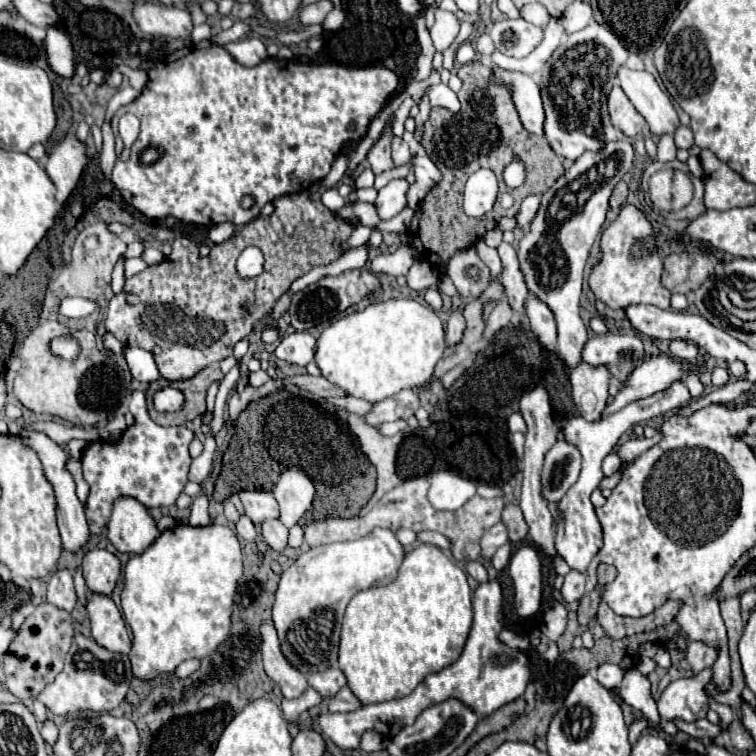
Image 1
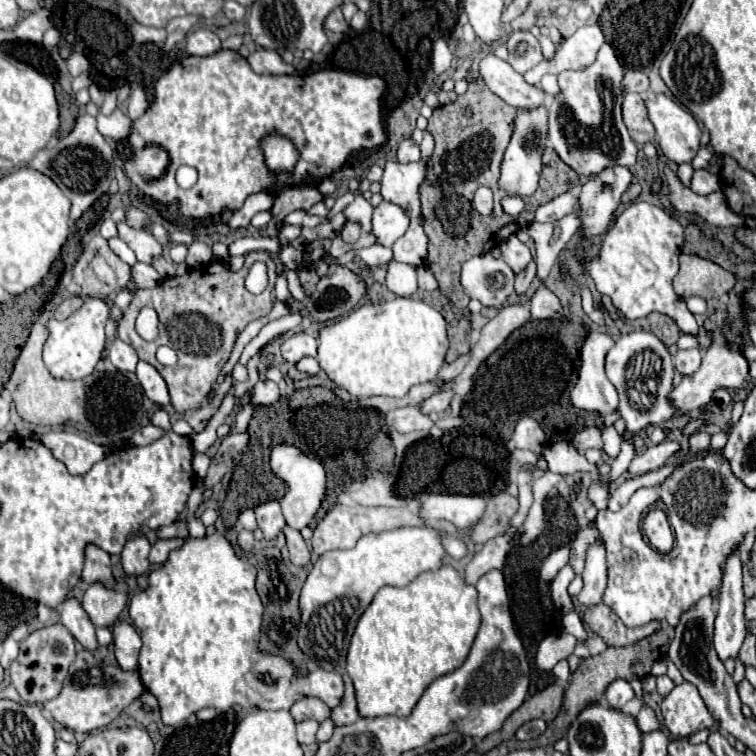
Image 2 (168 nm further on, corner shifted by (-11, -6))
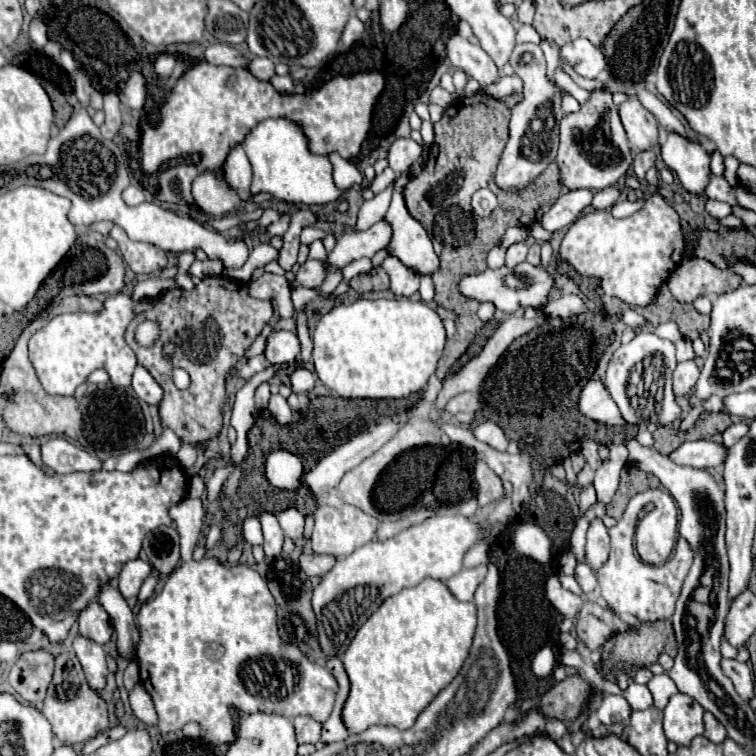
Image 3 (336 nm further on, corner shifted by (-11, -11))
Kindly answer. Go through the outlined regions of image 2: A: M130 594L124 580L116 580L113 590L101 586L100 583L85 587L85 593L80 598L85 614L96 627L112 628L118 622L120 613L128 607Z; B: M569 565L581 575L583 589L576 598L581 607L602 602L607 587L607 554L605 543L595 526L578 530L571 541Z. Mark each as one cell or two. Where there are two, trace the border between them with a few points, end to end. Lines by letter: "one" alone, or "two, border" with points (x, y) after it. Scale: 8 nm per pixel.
A: one
B: two, border (601, 539), (591, 543), (585, 550), (581, 574)

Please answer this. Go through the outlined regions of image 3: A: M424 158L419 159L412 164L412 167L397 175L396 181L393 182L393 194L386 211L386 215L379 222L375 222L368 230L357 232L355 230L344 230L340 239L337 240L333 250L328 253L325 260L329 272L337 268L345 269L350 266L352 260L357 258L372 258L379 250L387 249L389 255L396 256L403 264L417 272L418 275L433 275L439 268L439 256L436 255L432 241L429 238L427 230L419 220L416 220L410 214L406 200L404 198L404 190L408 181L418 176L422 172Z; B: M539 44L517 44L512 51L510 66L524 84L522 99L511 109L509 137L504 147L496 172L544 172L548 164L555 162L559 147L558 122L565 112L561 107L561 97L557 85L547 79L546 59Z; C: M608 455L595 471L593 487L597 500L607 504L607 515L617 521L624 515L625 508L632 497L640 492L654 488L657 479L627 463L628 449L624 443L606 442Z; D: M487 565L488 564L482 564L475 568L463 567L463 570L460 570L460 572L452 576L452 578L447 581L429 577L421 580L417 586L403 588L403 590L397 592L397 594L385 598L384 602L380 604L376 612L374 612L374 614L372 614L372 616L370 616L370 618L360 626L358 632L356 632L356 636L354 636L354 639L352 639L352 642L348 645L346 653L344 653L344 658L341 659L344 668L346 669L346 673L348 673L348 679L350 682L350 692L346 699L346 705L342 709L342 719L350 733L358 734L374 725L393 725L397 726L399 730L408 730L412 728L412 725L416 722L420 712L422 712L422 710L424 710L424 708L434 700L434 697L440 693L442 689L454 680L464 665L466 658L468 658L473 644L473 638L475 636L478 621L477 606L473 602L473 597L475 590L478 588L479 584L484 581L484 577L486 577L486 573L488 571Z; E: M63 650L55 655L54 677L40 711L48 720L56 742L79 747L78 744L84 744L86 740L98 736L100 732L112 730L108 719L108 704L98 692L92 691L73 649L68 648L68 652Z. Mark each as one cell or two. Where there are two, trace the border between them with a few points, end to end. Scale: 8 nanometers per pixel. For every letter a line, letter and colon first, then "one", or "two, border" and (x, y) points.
A: two, border (384, 217), (391, 226), (392, 231), (391, 238), (387, 243), (387, 249)
B: one
C: two, border (627, 463), (619, 472), (618, 486), (608, 505)
D: two, border (445, 581), (444, 583), (448, 590), (457, 599), (472, 601)
E: one

